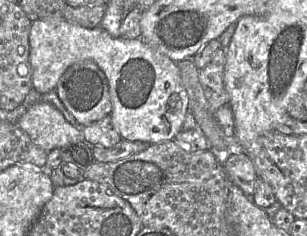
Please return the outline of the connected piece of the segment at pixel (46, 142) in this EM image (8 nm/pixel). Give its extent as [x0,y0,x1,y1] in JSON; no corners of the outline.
[18,103,82,151]

